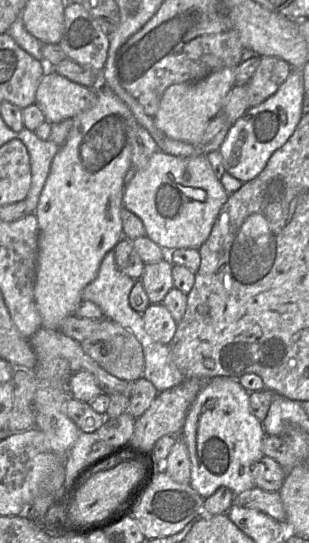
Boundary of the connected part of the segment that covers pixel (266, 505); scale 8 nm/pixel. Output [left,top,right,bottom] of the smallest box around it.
[233,486,286,525]

